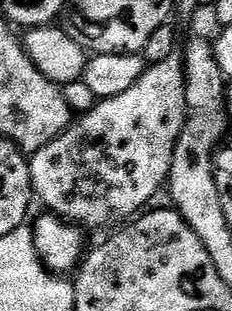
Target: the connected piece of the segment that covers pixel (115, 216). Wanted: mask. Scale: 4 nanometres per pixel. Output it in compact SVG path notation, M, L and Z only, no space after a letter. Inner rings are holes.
M174 55L171 59L163 59L163 63L149 65L139 83L131 87L131 91L98 100L96 107L89 113L80 114L67 132L29 157L34 194L49 208L46 210L50 214L86 230L101 229L104 225L117 227L136 218L148 206L145 204L160 189L162 192L166 188L171 161L175 155L177 140L185 126L186 115L184 60Z

